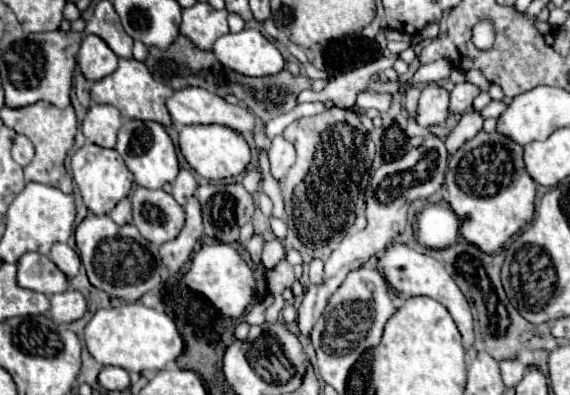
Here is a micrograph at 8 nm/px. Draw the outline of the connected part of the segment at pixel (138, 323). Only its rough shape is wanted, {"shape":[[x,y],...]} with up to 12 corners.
{"shape":[[142,303],[84,329],[102,365],[160,371],[182,353],[174,321]]}

